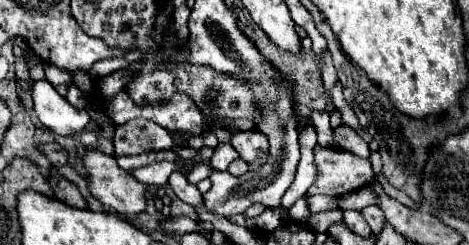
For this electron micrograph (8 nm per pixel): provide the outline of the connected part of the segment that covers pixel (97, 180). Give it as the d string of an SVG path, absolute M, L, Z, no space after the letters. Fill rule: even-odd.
M89 150L83 166L89 172L89 190L101 204L111 206L121 216L139 214L145 208L145 184L121 170L113 156Z

